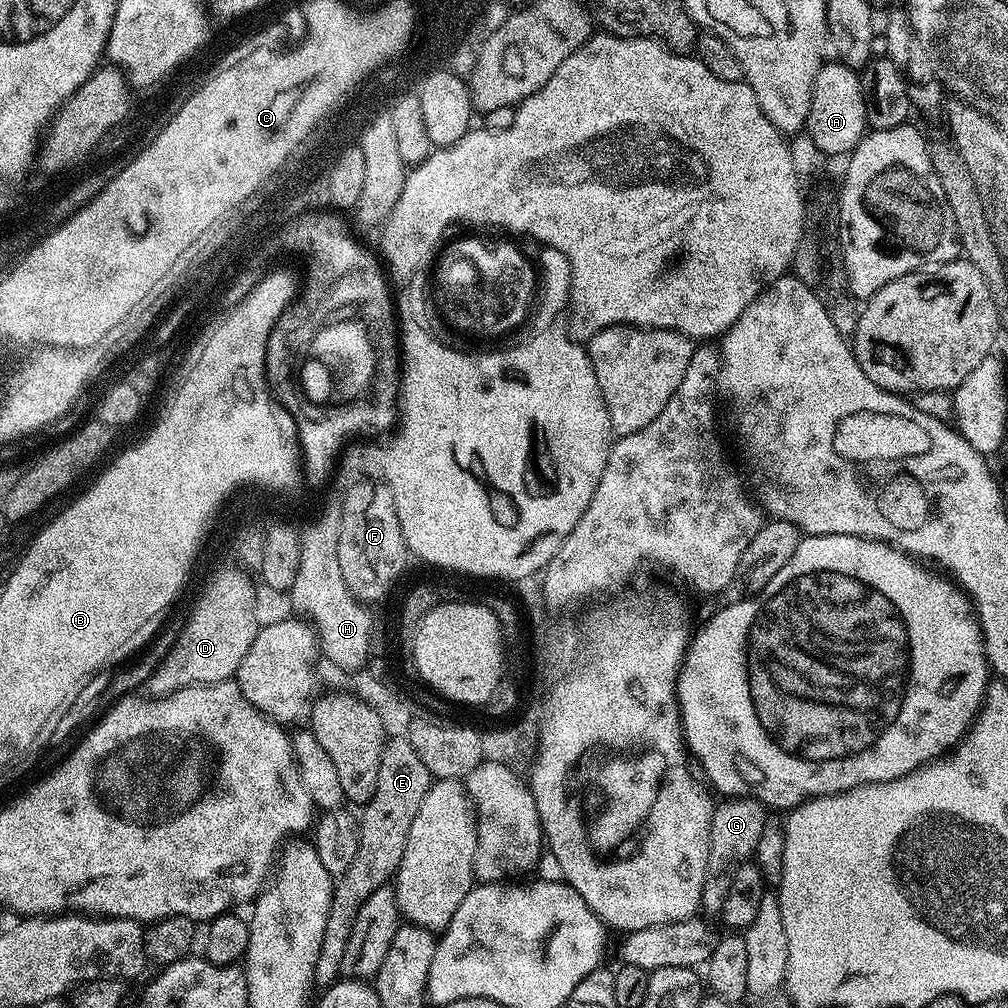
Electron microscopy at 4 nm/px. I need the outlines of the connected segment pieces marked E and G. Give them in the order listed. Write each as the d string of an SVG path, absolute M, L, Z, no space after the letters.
M407 738L389 739L385 743L382 762L378 766L378 786L374 786L374 798L363 805L361 812L364 813L358 816L358 854L354 854L350 870L334 880L326 934L323 935L316 967L317 985L331 986L341 975L342 953L346 951L354 918L358 918L362 902L366 902L374 890L385 887L400 869L402 854L406 850L406 838L410 834L410 826L414 826L414 814L418 814L418 806L422 806L433 783L434 777L428 773L426 766L422 766L422 758L414 754L414 746L410 746Z
M724 798L721 801L721 804L719 801L712 809L710 850L700 899L701 909L712 914L720 911L726 898L726 890L730 890L730 878L736 865L747 864L755 857L758 837L762 834L762 826L766 819L765 805L755 798Z

